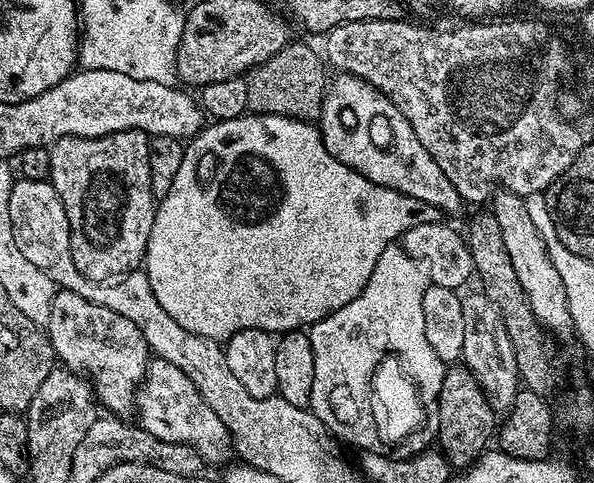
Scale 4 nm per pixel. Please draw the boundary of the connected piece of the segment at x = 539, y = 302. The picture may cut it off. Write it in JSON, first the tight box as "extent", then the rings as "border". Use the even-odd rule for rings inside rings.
{"extent":[490,190,572,337],"border":[[[500,190],[495,193],[490,204],[490,211],[498,222],[498,230],[502,230],[502,243],[510,254],[510,263],[518,273],[522,282],[522,290],[526,290],[526,298],[534,310],[537,320],[548,329],[553,337],[572,336],[572,315],[566,302],[566,290],[562,286],[562,278],[558,278],[558,270],[554,270],[552,259],[548,253],[542,234],[530,220],[530,210],[525,197],[516,196],[512,192]]]}

